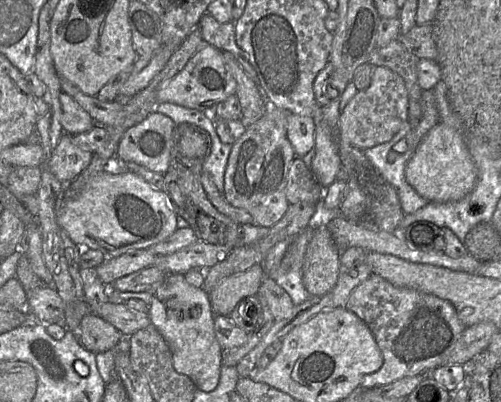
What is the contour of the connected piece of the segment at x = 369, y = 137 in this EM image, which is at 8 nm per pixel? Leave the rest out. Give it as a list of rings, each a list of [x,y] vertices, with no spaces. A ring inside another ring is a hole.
[[[376,66],[370,86],[358,91],[340,115],[340,137],[353,146],[366,150],[389,142],[408,121],[408,94],[403,79],[387,67]]]

